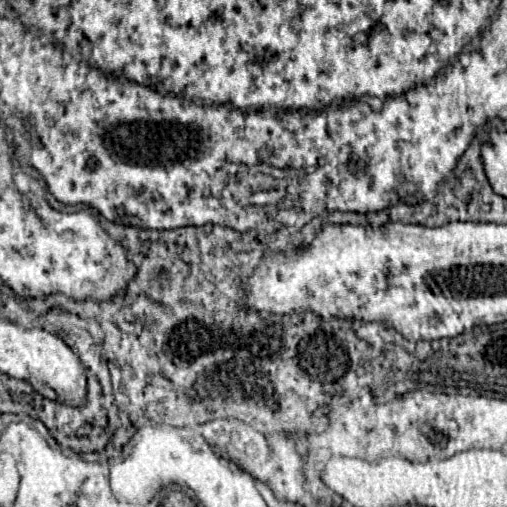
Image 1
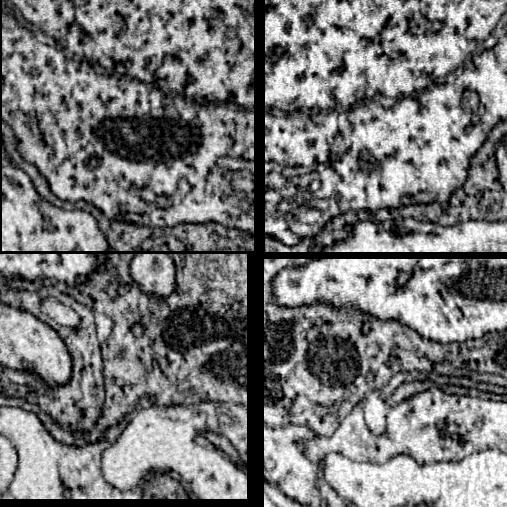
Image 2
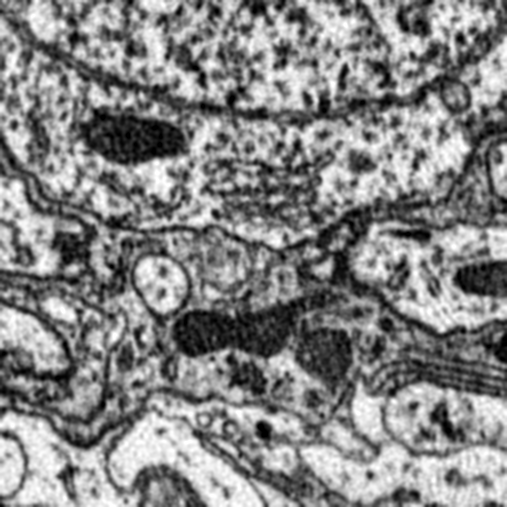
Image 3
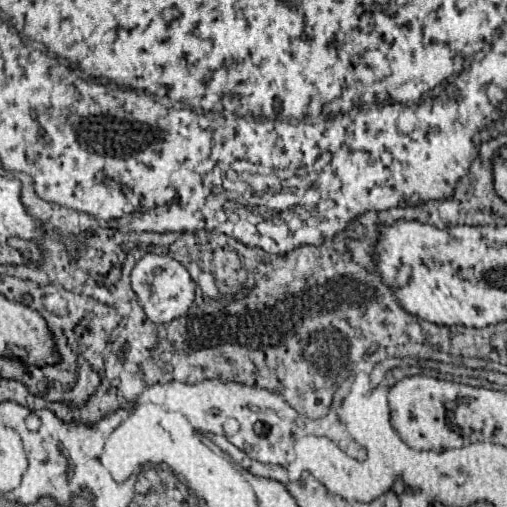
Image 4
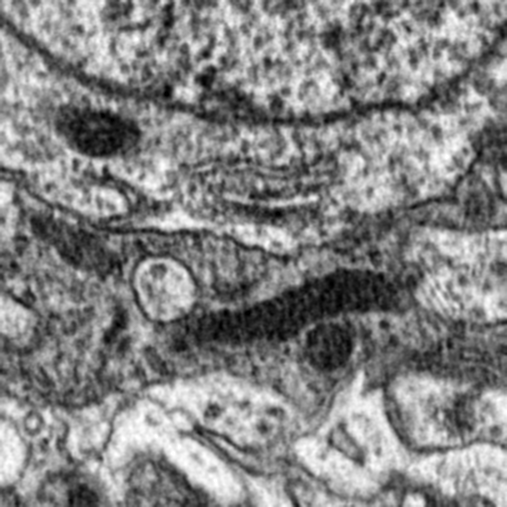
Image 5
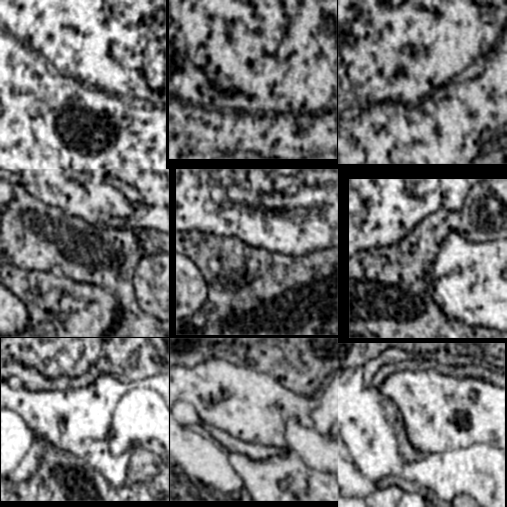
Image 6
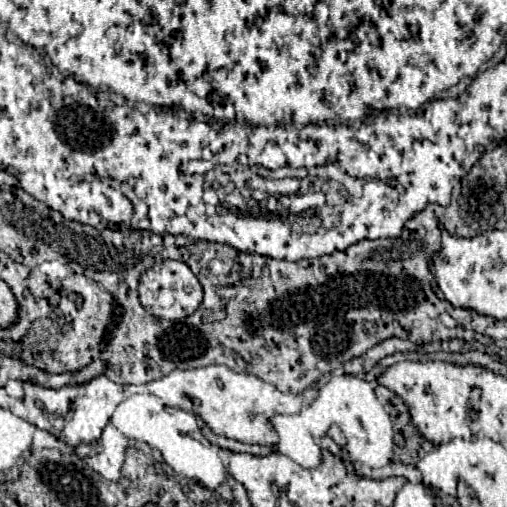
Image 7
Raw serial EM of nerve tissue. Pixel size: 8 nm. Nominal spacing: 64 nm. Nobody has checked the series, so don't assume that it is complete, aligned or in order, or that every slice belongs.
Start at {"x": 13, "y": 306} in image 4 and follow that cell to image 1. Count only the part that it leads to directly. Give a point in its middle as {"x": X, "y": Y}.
{"x": 42, "y": 359}

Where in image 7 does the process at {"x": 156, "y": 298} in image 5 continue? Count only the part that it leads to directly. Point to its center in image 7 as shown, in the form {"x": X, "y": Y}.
{"x": 169, "y": 291}

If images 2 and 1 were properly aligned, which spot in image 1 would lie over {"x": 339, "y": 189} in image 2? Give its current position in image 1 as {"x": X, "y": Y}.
{"x": 328, "y": 191}

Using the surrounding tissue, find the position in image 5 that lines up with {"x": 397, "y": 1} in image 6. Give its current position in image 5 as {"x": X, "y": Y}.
{"x": 398, "y": 7}

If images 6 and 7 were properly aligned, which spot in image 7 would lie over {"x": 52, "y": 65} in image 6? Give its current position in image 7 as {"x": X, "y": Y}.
{"x": 56, "y": 65}

